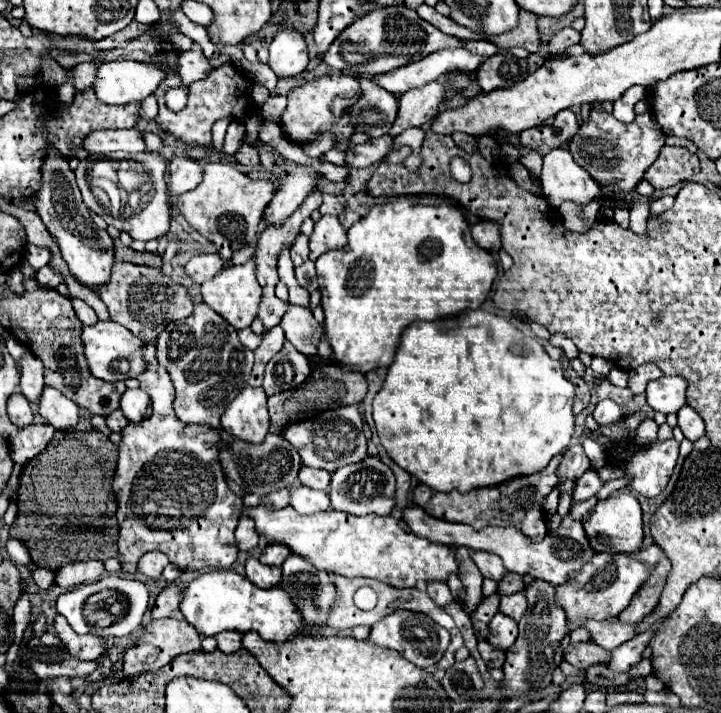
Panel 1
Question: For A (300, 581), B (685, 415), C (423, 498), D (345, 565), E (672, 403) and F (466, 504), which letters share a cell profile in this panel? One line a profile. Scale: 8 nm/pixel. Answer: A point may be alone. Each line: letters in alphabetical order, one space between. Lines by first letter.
A
B
C F
D
E

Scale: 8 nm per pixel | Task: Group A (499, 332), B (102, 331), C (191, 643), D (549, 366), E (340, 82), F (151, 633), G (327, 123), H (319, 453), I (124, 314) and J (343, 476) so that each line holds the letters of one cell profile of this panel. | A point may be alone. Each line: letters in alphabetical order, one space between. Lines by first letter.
A D
B
C F
E G
H
I
J

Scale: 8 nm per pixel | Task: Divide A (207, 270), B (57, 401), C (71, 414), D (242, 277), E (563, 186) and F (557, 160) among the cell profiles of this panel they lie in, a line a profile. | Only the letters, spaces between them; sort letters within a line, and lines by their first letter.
A
B C
D
E F

